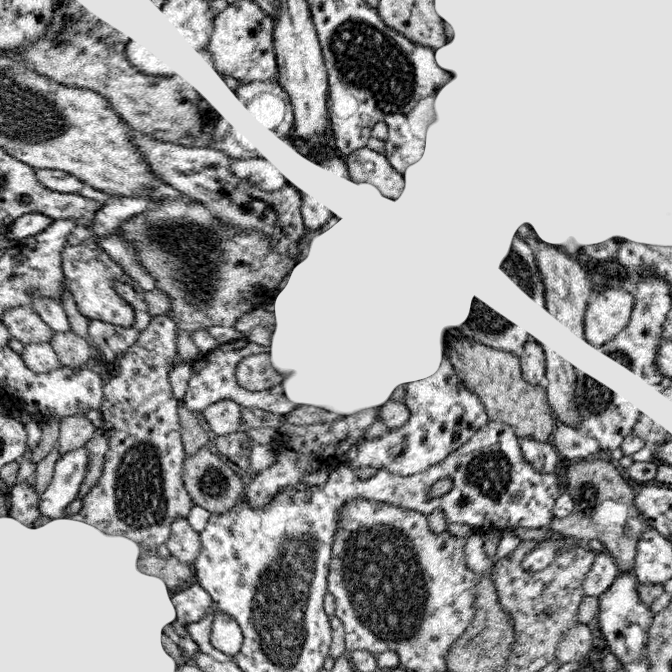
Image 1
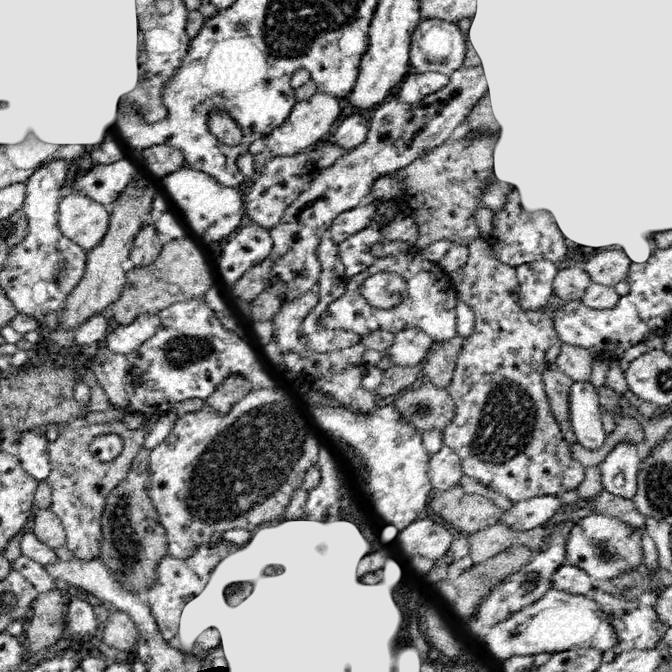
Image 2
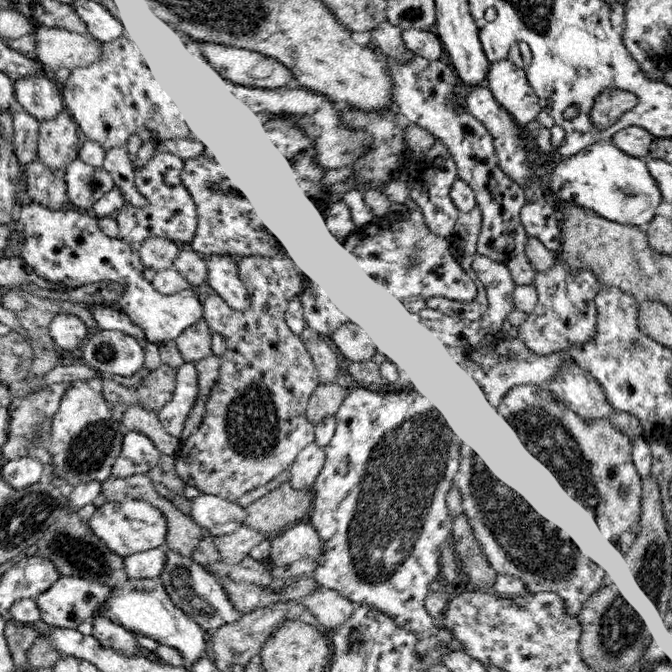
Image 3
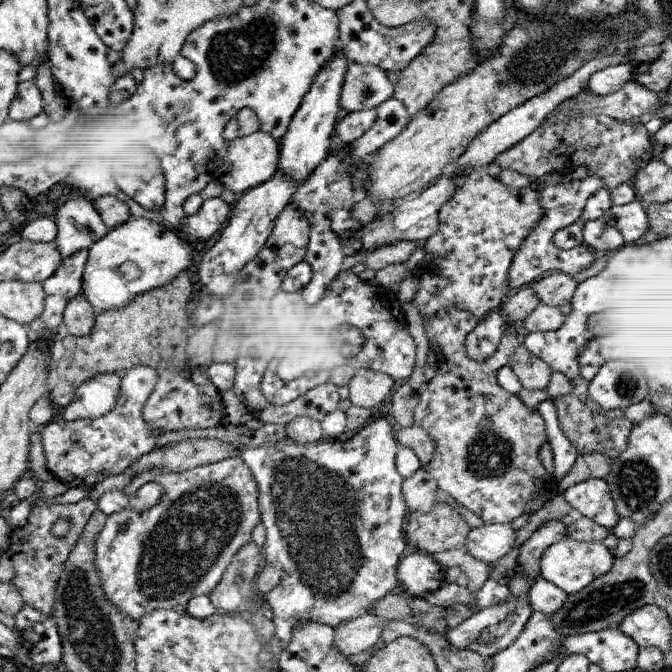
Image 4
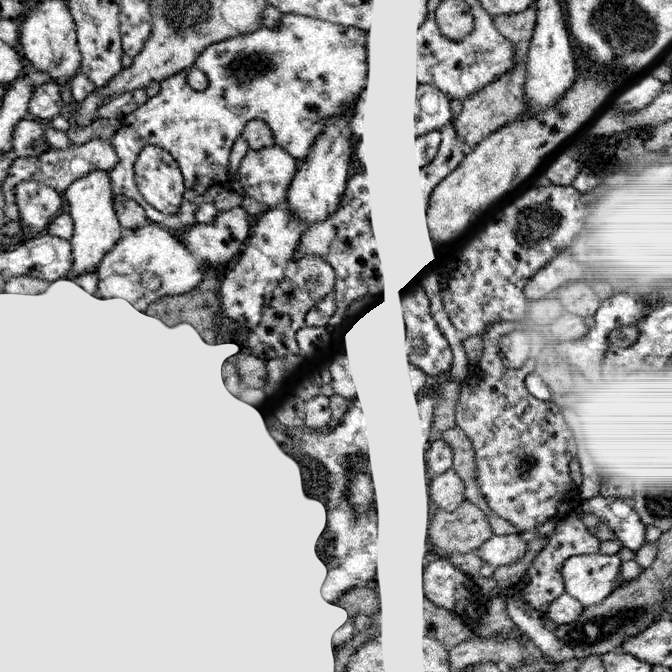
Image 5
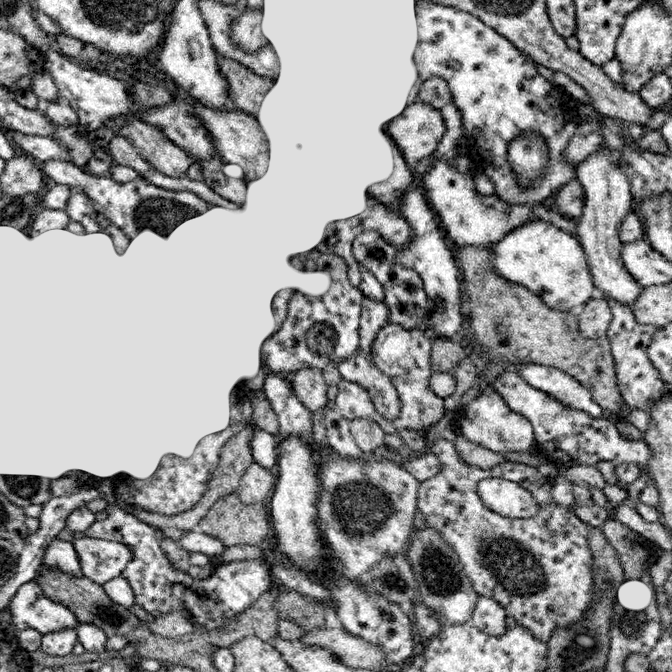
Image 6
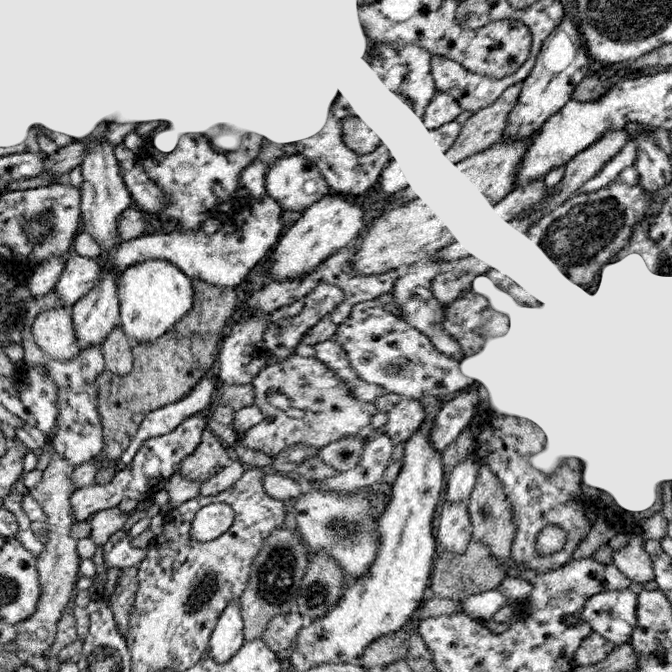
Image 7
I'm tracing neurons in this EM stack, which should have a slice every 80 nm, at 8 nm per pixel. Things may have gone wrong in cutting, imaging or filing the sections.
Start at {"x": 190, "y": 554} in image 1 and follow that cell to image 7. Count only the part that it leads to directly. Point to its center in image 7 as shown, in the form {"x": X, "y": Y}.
{"x": 453, "y": 526}

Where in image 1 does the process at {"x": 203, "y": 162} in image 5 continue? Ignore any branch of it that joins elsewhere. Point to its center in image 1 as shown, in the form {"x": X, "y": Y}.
{"x": 371, "y": 76}

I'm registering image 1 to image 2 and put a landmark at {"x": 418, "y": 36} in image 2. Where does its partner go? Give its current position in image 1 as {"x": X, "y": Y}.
{"x": 281, "y": 101}

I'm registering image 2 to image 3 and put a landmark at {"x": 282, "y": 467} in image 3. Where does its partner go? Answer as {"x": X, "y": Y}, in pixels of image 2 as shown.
{"x": 470, "y": 466}

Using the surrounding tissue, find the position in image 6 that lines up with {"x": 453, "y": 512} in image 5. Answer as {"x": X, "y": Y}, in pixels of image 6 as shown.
{"x": 241, "y": 509}

